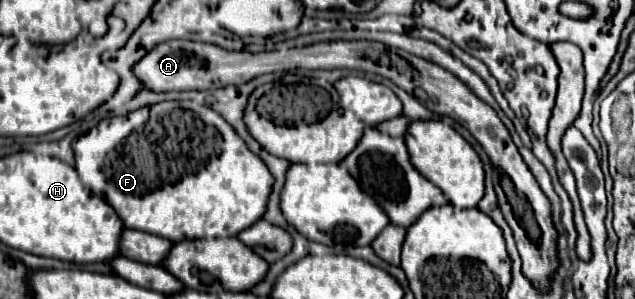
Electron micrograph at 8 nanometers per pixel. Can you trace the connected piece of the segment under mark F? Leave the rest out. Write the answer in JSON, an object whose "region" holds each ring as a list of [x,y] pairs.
{"region":[[[163,101],[123,117],[105,119],[89,133],[79,135],[75,159],[81,181],[95,195],[109,201],[127,229],[169,237],[173,243],[199,237],[239,235],[265,215],[269,189],[273,189],[273,177],[265,161],[255,157],[217,111],[195,101]]]}

